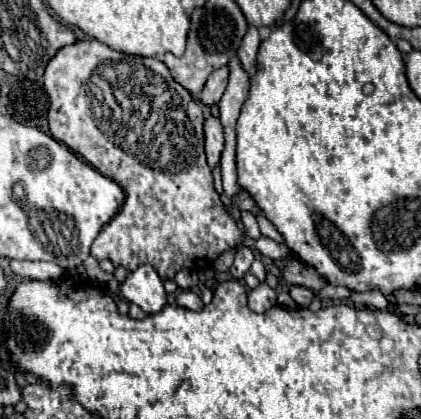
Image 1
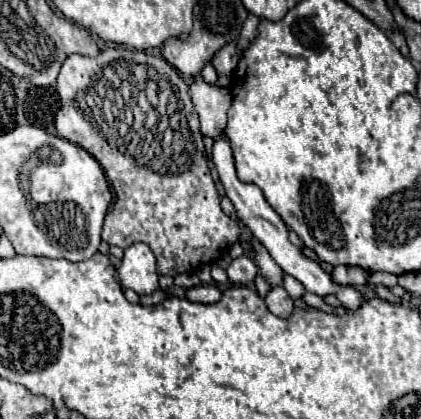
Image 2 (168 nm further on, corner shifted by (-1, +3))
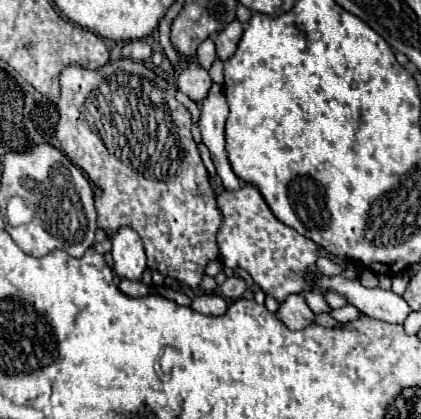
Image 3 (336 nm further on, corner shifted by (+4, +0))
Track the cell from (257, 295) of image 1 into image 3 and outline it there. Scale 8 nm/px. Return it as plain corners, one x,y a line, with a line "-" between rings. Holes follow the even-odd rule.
291,294
283,302
279,302
277,318
289,328
289,330
301,330
313,322
313,312
301,300
301,294

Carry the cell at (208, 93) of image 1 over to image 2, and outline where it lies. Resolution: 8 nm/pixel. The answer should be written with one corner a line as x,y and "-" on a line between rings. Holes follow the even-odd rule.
232,41
230,45
224,45
212,59
218,75
232,75
232,71
238,65
238,47
236,41

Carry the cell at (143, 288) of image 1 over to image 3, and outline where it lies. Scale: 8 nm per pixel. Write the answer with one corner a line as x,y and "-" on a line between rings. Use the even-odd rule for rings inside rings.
121,228
113,238
111,238
111,244
113,244
113,272
119,276
119,278
125,278
125,280
131,280
131,282
141,282
143,278
143,272
147,268
145,260
145,250
143,250
143,242
141,238
137,236
137,232
133,232
131,228

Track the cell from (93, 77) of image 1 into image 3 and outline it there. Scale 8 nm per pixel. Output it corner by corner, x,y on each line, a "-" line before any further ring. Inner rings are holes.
129,58
109,60
97,70
67,66
61,72
59,84
61,96
55,136
61,142
61,150
95,186
97,226
107,232
107,238
119,228
133,228
145,244
147,266
151,270
171,276
189,288
197,288
207,262
219,258
217,234
223,214
217,208
215,192
209,186
207,170
191,136
191,114
175,98
175,86
145,64

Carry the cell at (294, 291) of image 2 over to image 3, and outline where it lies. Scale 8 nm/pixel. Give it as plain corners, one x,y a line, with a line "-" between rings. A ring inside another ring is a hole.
305,290
305,292
301,292
301,294
303,294
307,306
309,306
315,314
321,314
321,312
329,312
329,310
331,310
331,308
325,304
321,292
317,292
317,290

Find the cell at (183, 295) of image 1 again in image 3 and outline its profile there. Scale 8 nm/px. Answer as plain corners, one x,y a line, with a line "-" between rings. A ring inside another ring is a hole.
197,294
193,296
191,308
201,314
219,316
227,310
227,300
223,300
223,296
217,296
217,294

